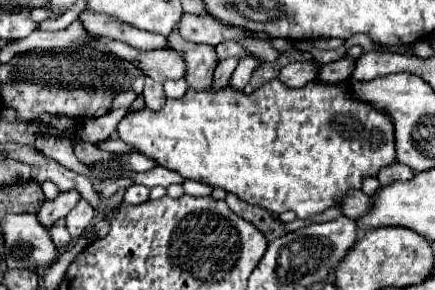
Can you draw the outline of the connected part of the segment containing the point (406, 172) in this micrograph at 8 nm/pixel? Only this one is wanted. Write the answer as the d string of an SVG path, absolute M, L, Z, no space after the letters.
M402 163L390 165L388 169L380 169L380 173L378 173L380 187L392 185L392 183L396 183L396 181L410 181L412 177L414 177L414 171L408 169L406 165L402 165Z

